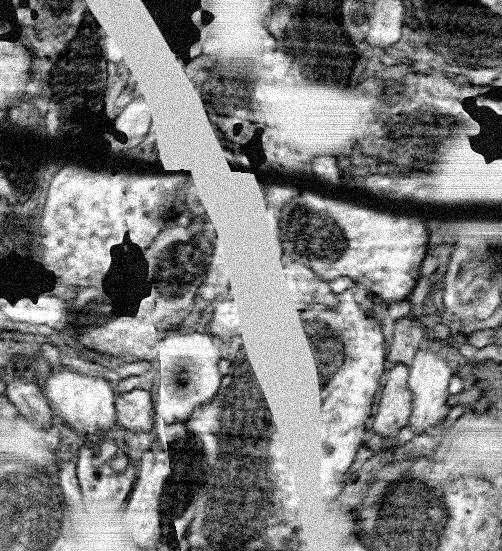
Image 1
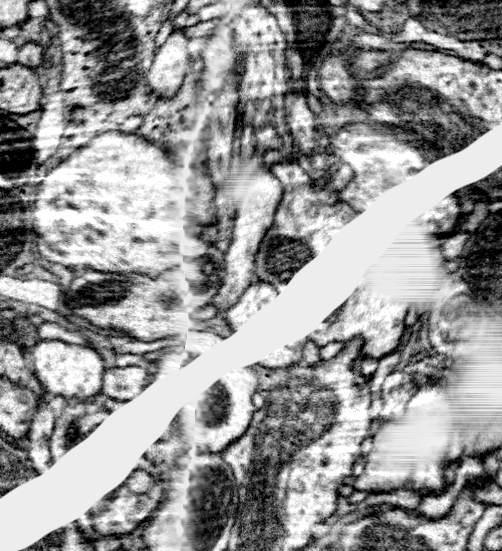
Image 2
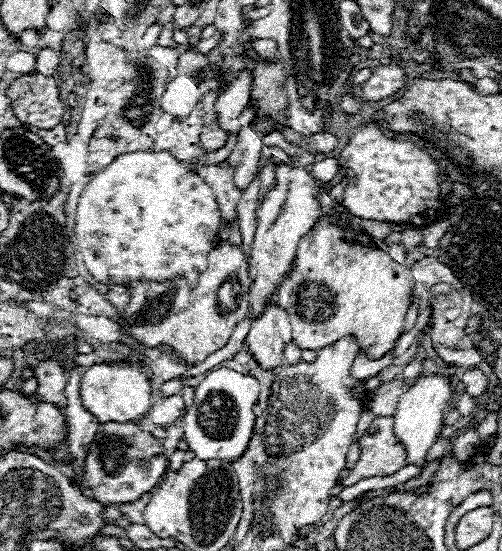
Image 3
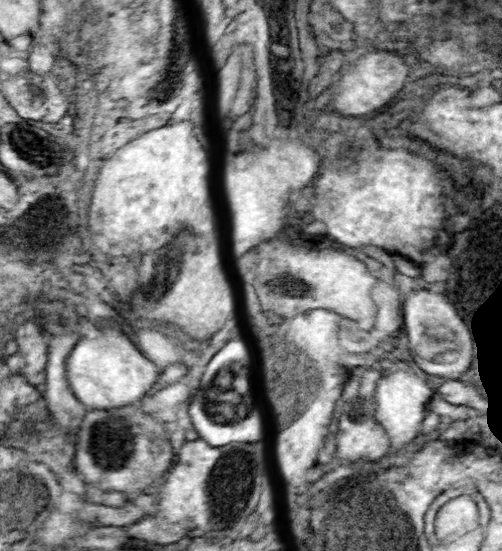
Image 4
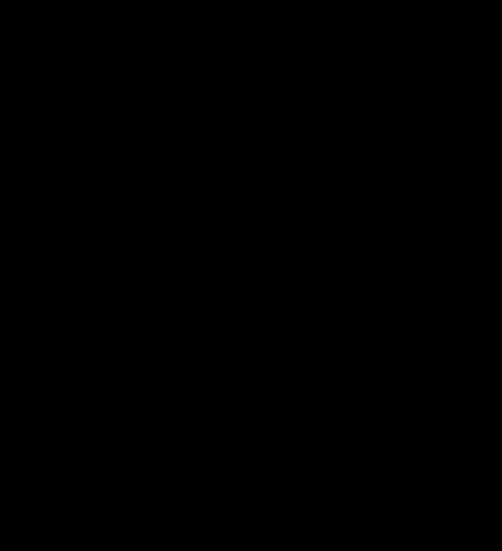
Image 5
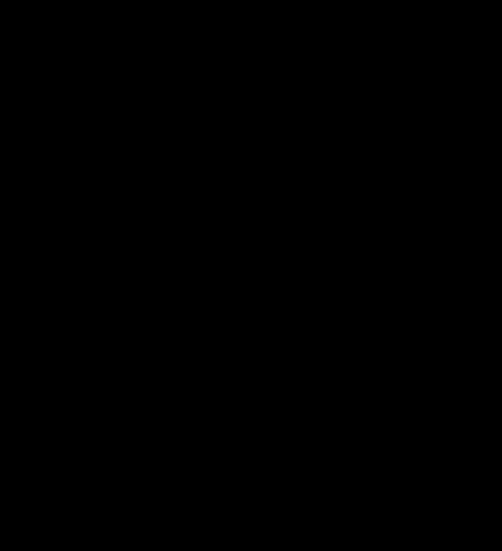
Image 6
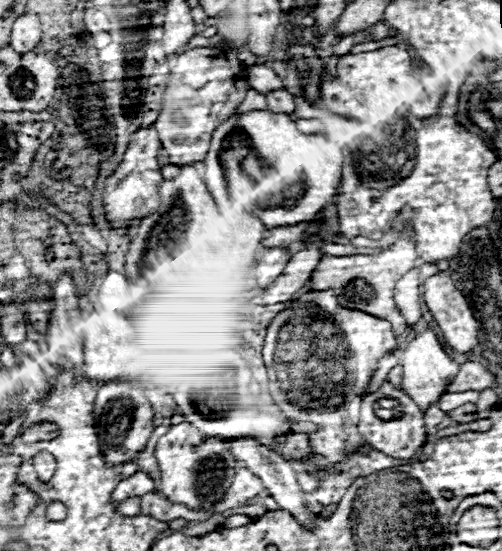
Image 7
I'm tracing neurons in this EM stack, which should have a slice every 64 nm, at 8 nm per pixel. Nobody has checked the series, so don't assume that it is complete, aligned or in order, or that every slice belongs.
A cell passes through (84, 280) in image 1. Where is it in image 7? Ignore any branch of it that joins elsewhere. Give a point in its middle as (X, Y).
(131, 193)

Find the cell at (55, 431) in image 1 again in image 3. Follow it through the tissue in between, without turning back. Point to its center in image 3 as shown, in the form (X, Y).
(25, 422)

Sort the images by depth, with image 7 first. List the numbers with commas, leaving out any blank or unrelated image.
7, 4, 3, 2, 1

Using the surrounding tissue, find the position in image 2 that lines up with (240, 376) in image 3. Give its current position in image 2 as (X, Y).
(218, 334)

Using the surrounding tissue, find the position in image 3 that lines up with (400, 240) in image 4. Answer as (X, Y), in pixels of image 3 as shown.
(406, 211)

